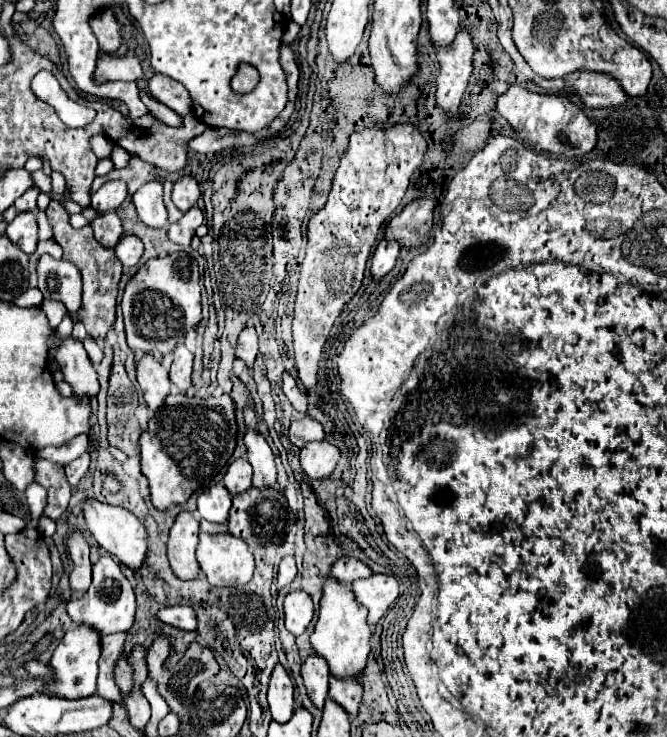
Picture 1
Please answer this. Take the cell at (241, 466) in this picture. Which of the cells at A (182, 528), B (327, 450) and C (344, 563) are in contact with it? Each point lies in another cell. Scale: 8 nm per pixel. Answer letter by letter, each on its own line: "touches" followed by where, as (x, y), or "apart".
A: apart
B: apart
C: apart

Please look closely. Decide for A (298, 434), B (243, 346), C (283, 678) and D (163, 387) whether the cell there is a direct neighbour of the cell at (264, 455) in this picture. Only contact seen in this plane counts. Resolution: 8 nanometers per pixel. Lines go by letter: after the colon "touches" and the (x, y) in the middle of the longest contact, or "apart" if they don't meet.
A: apart
B: apart
C: apart
D: apart

